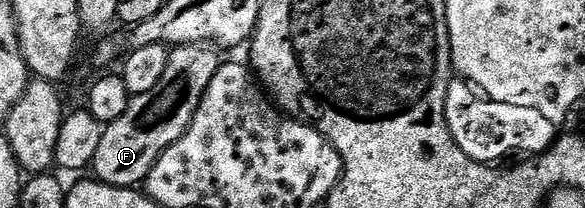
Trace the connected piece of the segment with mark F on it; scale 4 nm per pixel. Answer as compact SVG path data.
M192 43L175 47L168 55L165 74L148 92L135 95L136 106L126 108L128 118L118 116L103 127L98 150L92 157L95 177L107 186L136 188L145 181L160 154L175 147L192 121L196 105L204 94L212 73L220 65L218 53L207 43Z

